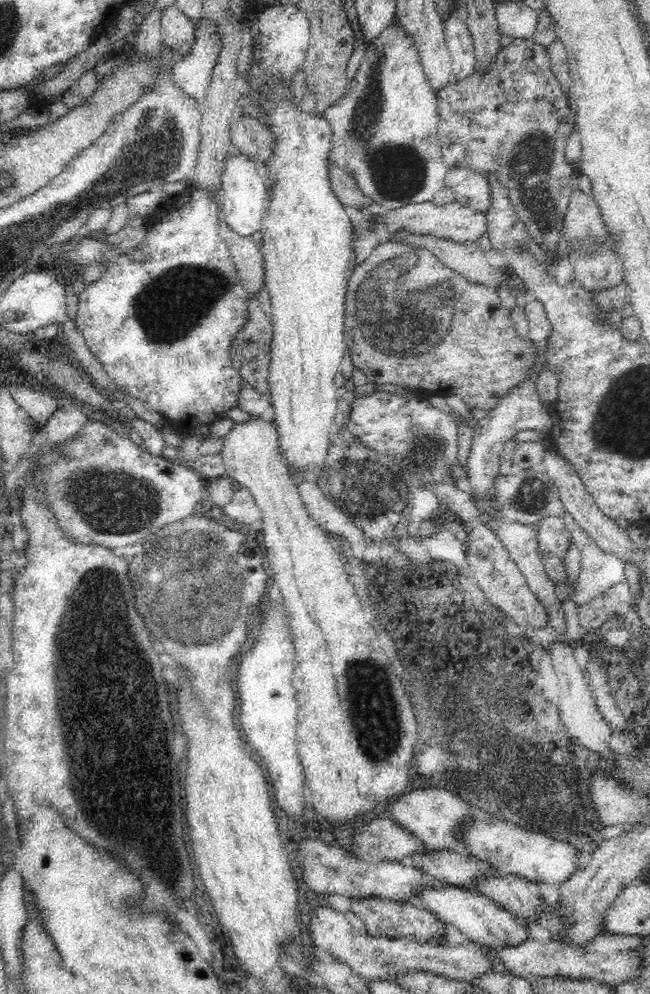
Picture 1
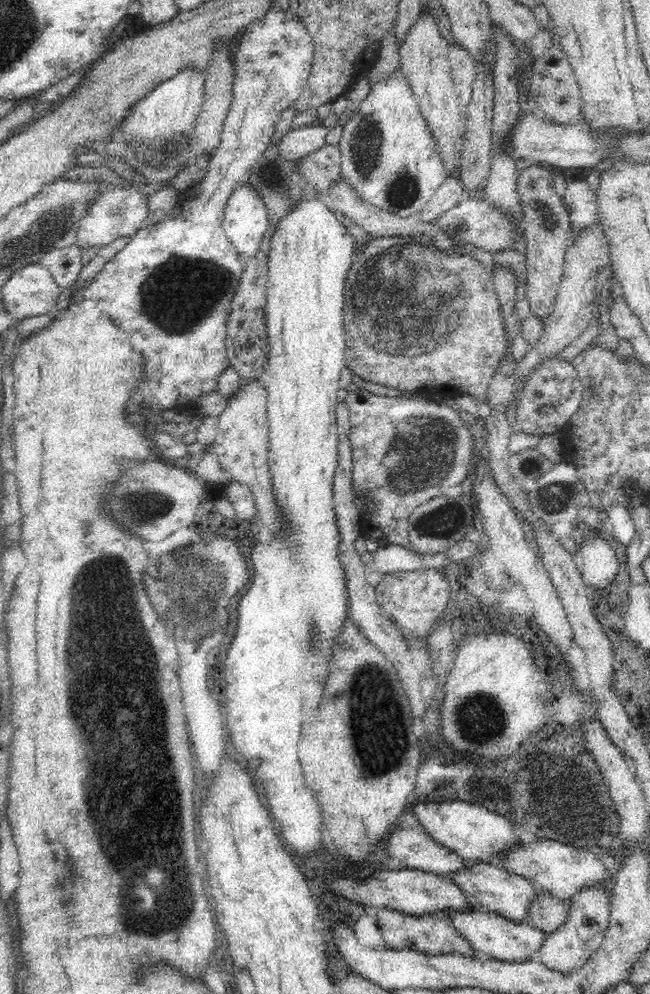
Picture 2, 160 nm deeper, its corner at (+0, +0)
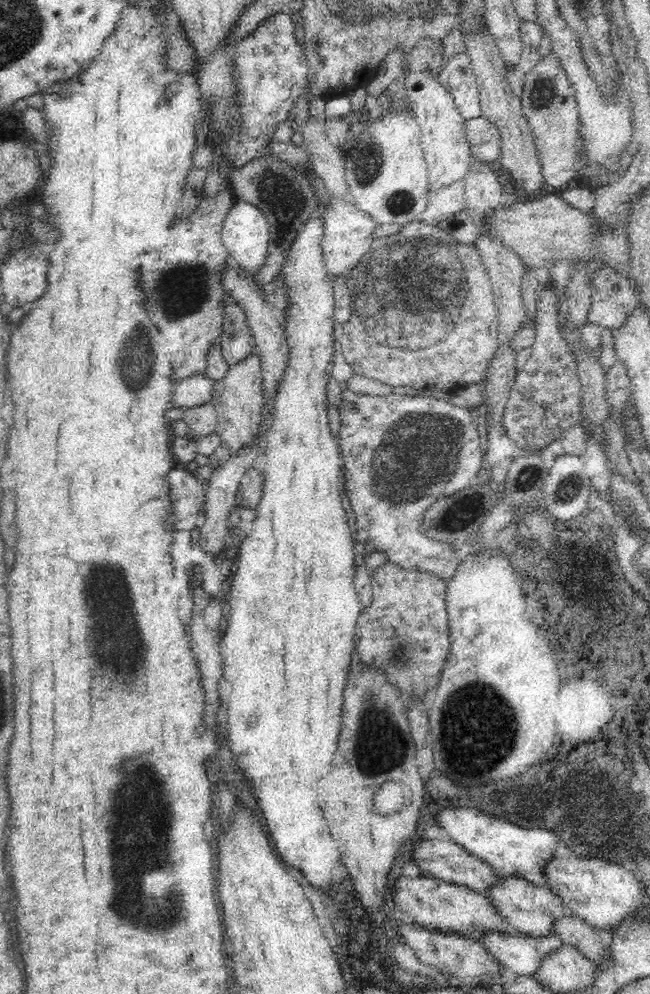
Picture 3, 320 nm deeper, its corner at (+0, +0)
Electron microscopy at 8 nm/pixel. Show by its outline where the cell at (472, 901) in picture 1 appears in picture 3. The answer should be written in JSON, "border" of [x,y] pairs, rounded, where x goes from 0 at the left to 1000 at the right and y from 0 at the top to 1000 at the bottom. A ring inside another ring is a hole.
{"border":[[[745,938],[735,946],[768,970],[778,972],[788,980],[812,982],[823,979],[849,956],[858,956],[868,947],[855,940],[817,942],[803,940],[769,940]]]}

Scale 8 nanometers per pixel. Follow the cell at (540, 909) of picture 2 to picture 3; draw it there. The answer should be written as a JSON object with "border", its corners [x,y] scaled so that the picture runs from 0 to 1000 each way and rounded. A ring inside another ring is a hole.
{"border":[[[872,921],[852,928],[852,938],[871,949],[885,952],[908,968],[935,962],[934,942],[886,921]]]}

